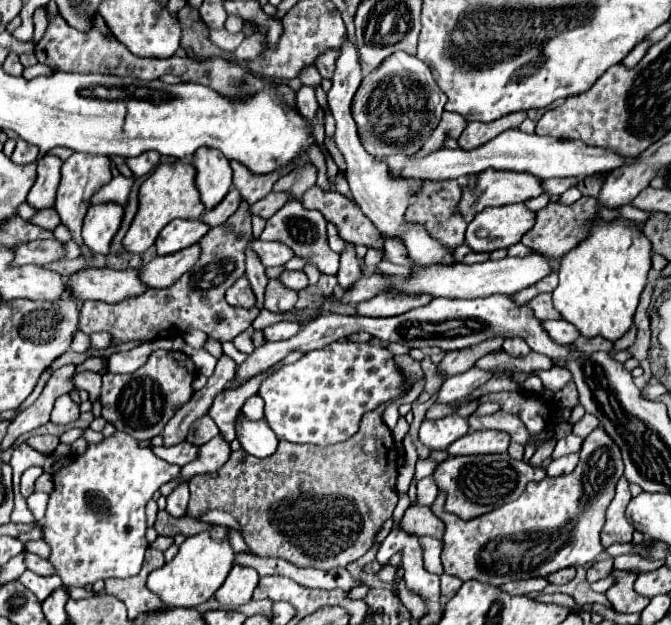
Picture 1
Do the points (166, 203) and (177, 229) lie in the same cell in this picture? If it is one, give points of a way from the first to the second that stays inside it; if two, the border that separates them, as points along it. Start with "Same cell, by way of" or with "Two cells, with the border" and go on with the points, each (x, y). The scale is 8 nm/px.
Two cells, with the border (155, 245), (156, 238), (162, 231), (162, 228), (165, 228), (172, 220), (201, 219)

